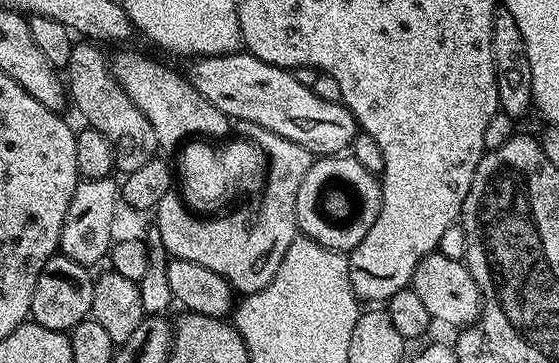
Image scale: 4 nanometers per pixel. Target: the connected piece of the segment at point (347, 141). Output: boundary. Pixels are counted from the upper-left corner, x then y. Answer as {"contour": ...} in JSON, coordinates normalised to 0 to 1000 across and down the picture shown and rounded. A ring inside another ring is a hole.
{"contour":[[[395,146],[377,157],[358,157],[338,171],[336,220],[347,231],[351,251],[372,273],[383,292],[420,336],[449,333],[465,350],[479,350],[479,361],[494,361],[494,372],[508,372],[508,383],[522,383],[522,394],[537,394],[558,427],[605,427],[612,410],[628,397],[633,375],[644,364],[640,331],[626,314],[624,300],[610,284],[587,284],[562,259],[560,245],[544,240],[544,229],[530,229],[524,198],[503,190],[487,174],[472,174],[449,146]]]}

